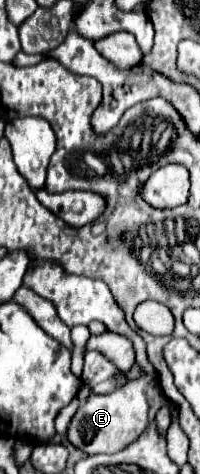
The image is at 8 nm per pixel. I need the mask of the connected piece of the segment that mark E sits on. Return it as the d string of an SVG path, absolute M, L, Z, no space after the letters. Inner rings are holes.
M156 373L143 375L111 394L91 394L89 400L79 406L69 424L69 442L85 454L111 454L133 442L145 430L147 422L155 419L155 412L167 402L161 388L156 387L159 386L158 380L154 378L157 378Z

